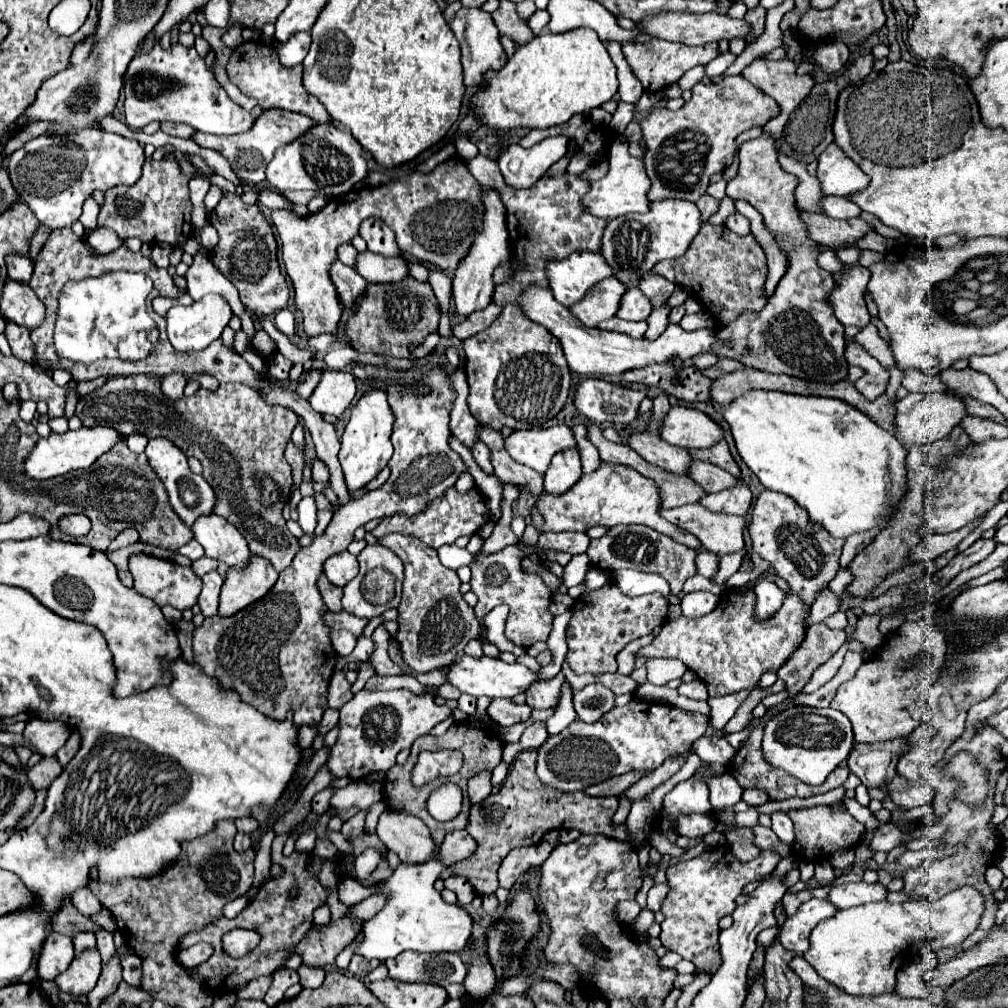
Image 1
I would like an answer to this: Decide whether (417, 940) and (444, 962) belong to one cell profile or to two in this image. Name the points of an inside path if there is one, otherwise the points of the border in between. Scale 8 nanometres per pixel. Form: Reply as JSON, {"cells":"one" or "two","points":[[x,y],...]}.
{"cells":"two","points":[[385,962],[394,959],[395,957],[397,957],[397,955],[399,955],[399,953],[408,950],[413,950],[419,953],[453,952],[460,954]]}

